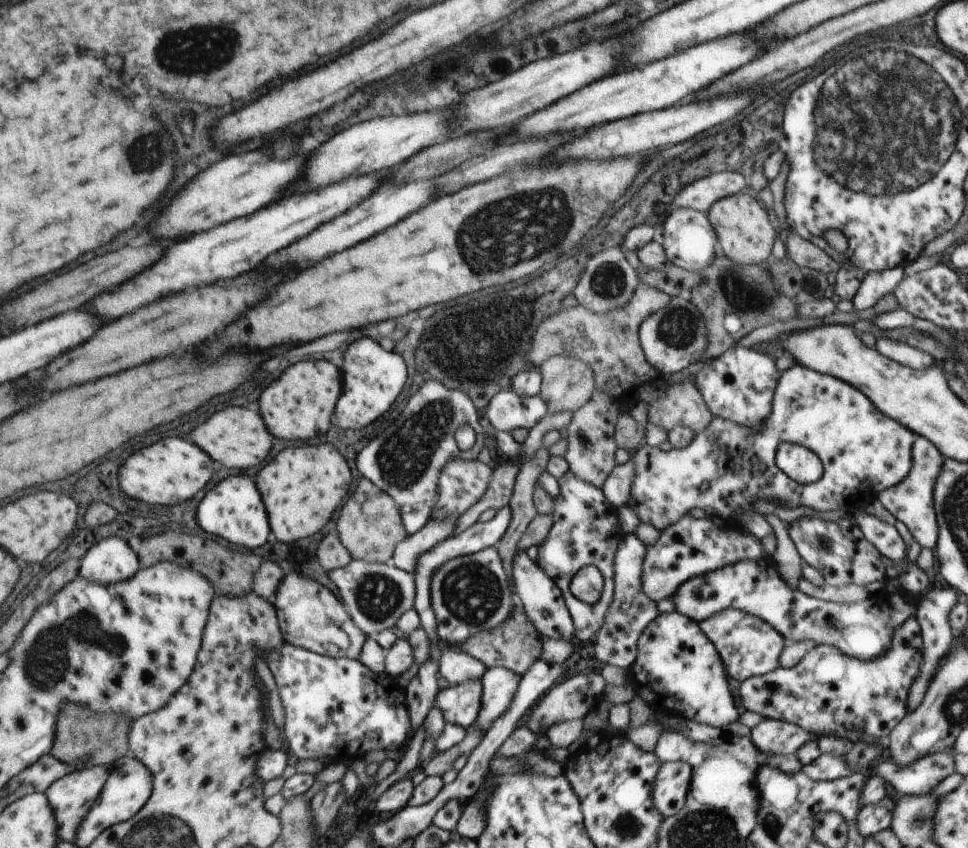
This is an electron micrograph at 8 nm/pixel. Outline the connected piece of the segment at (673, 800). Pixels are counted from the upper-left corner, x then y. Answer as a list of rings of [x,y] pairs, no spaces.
[[[666,761],[652,781],[652,806],[661,817],[669,817],[678,812],[690,784],[690,767],[682,761]]]

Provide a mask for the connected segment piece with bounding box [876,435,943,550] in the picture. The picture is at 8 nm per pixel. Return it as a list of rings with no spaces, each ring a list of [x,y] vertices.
[[[914,435],[911,448],[912,461],[908,476],[905,476],[901,483],[897,483],[896,487],[881,490],[876,499],[895,518],[896,522],[901,522],[907,528],[919,547],[933,550],[936,548],[938,538],[938,527],[933,509],[933,488],[943,465],[943,454],[931,441],[918,435]]]

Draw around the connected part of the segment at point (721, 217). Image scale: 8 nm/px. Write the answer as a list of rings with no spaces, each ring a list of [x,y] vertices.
[[[741,193],[727,196],[716,200],[707,213],[708,220],[719,238],[718,253],[738,266],[761,265],[761,262],[767,260],[775,241],[775,230],[769,224],[767,214],[759,208],[759,204],[753,198]]]

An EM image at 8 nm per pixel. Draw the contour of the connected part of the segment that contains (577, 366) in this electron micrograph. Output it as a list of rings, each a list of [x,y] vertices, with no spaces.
[[[561,355],[549,356],[537,369],[542,376],[538,395],[547,404],[547,413],[574,412],[592,399],[594,374],[584,361]]]

